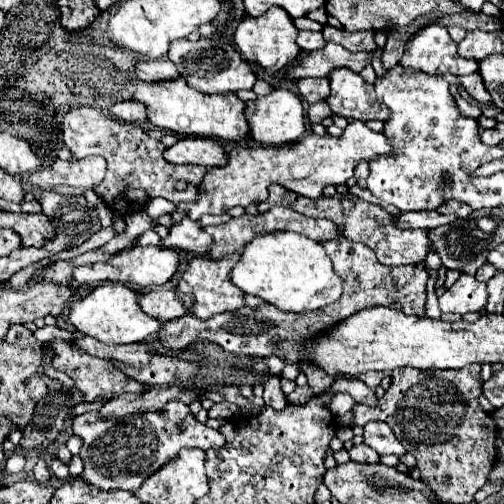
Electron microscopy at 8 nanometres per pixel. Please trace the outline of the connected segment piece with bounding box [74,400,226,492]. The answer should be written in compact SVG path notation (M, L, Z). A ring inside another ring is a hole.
M178 400L168 402L162 410L152 414L136 412L122 418L104 418L100 412L86 412L74 418L74 434L84 442L80 448L84 472L80 478L102 490L120 488L126 492L138 490L146 478L158 472L158 468L176 460L182 448L210 450L222 448L226 442L218 430L200 424L190 408Z

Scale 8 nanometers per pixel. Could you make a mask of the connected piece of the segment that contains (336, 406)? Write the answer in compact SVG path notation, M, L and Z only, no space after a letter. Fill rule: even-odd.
M334 394L334 396L330 398L330 402L328 402L328 410L330 410L332 416L336 416L336 418L344 416L346 412L350 412L352 406L354 406L354 400L352 400L350 394L344 394L344 396L342 396L342 394Z

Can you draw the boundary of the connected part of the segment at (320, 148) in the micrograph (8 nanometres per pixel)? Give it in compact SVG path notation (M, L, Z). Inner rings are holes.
M356 120L352 124L348 124L348 128L344 130L344 134L340 138L334 138L330 134L318 136L318 134L308 134L302 136L300 140L292 142L292 144L284 144L284 146L260 146L260 148L234 148L228 154L228 164L222 168L208 168L206 176L202 178L202 184L198 186L198 200L192 204L176 204L176 212L172 212L172 222L180 222L182 218L192 218L192 220L200 220L200 216L204 214L222 214L234 206L248 206L250 202L262 202L266 200L266 190L270 184L280 184L300 196L306 198L318 198L324 190L324 186L328 184L344 184L350 176L352 170L362 162L362 160L372 160L376 154L384 154L386 150L386 138L378 132L372 132L370 128L366 128L364 122Z

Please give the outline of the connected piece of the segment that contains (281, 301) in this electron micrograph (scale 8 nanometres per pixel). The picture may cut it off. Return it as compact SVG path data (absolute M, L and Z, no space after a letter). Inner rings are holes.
M272 232L264 236L256 236L252 242L246 244L246 250L240 258L240 262L232 268L232 282L242 288L246 294L258 296L264 302L274 304L280 310L286 312L308 312L324 308L332 302L336 302L342 296L342 278L336 276L332 262L328 254L324 252L320 242L314 242L306 236L294 234L294 232Z

